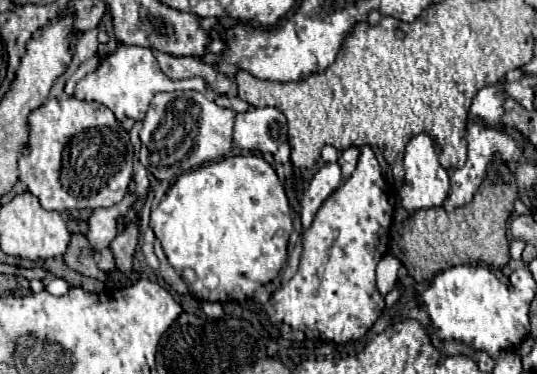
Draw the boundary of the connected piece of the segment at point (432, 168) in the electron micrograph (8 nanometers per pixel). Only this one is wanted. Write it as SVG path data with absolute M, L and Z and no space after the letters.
M419 133L407 143L403 169L405 169L405 181L403 181L403 189L399 195L401 195L403 207L409 213L417 209L427 209L427 207L439 207L445 201L449 193L449 173L437 163L435 143L427 133Z

